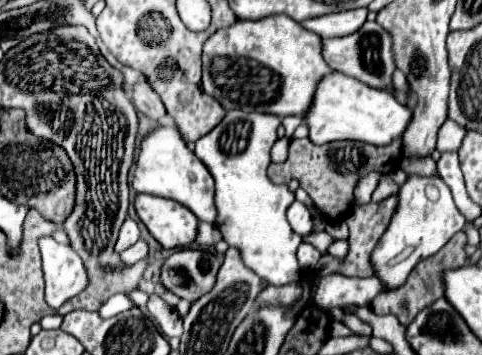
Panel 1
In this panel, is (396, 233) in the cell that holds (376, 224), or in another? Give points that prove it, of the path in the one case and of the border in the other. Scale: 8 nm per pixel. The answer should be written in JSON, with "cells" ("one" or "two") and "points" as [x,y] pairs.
{"cells":"two","points":[[374,275],[370,263],[371,252],[372,249],[375,249],[380,237],[387,231],[388,225],[395,215],[398,196]]}

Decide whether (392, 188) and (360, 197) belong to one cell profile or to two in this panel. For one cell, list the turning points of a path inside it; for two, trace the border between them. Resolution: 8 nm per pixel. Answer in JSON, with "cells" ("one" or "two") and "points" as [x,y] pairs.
{"cells":"two","points":[[372,201],[373,192],[375,191],[375,188],[377,188],[377,184],[379,183],[379,180],[381,179],[382,175]]}

